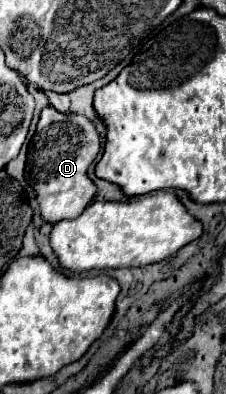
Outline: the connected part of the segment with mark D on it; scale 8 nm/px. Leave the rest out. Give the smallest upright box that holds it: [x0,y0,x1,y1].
[26,107,100,223]

